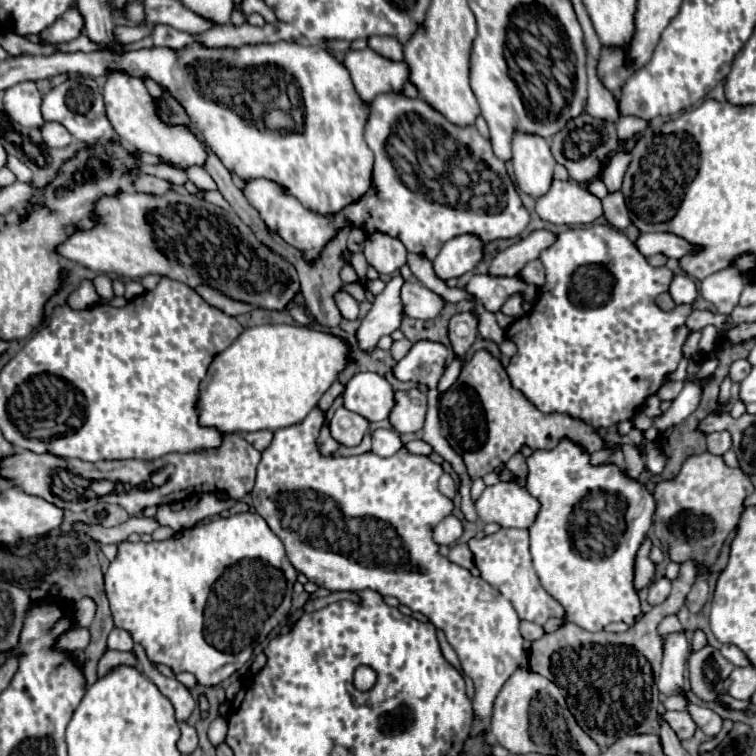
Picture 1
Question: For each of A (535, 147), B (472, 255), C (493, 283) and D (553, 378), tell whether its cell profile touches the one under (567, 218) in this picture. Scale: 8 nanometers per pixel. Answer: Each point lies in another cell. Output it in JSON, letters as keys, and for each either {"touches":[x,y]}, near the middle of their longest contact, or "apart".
{"A":{"touches":[547,190]},"B":"apart","C":"apart","D":{"touches":[581,225]}}

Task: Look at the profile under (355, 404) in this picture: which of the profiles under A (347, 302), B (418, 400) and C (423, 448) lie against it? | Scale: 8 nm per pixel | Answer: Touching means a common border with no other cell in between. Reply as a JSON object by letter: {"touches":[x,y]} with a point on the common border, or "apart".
{"A":"apart","B":{"touches":[392,404]},"C":"apart"}

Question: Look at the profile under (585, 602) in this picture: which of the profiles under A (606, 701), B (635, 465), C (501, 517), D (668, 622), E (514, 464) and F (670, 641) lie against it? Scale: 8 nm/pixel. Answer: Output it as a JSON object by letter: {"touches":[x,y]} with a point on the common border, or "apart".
{"A":{"touches":[584,628]},"B":{"touches":[630,475]},"C":{"touches":[537,500]},"D":"apart","E":{"touches":[526,468]},"F":"apart"}

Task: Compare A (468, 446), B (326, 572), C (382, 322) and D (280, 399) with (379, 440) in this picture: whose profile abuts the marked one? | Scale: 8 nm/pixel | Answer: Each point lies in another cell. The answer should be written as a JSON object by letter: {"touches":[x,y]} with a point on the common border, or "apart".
{"A":"apart","B":{"touches":[385,456]},"C":"apart","D":"apart"}

